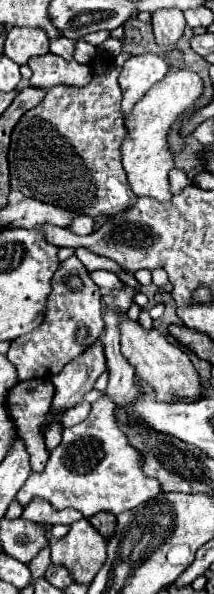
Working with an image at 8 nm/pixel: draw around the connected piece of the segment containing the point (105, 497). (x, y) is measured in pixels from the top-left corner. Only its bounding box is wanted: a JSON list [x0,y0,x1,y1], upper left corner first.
[17,395,161,517]

